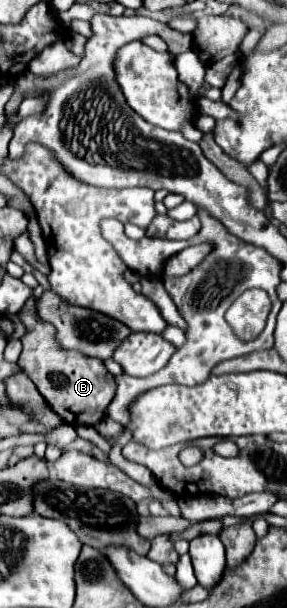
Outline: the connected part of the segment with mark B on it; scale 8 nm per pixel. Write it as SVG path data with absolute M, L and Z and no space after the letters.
M29 298L19 312L20 321L26 327L26 334L20 338L22 342L22 354L18 358L18 364L24 368L24 372L30 376L30 380L36 384L44 400L50 404L50 408L66 422L70 424L70 412L74 426L92 426L100 418L104 418L104 410L108 402L112 400L116 382L114 376L106 370L104 362L98 358L90 358L80 354L78 350L66 350L56 340L56 328L50 323L42 321L36 312L35 305L31 305Z

